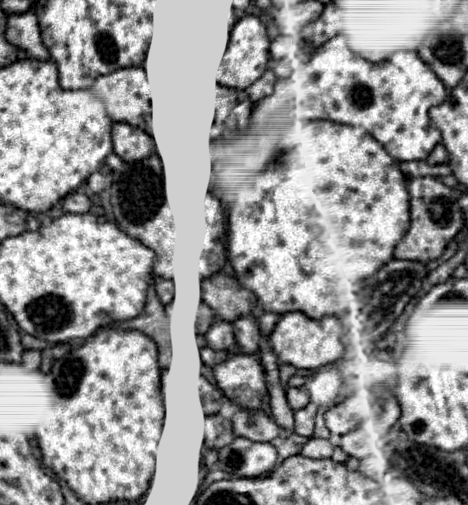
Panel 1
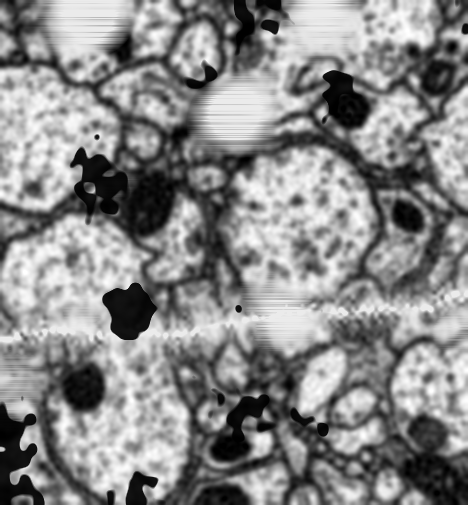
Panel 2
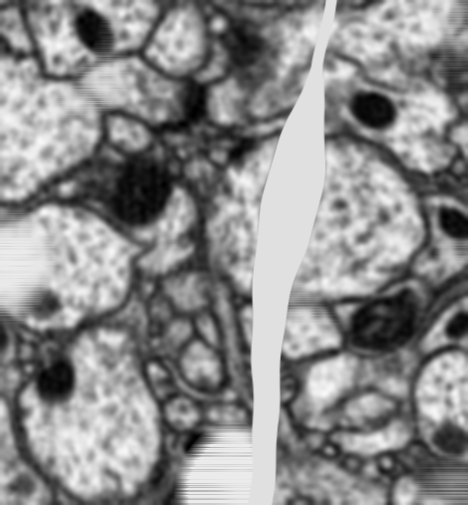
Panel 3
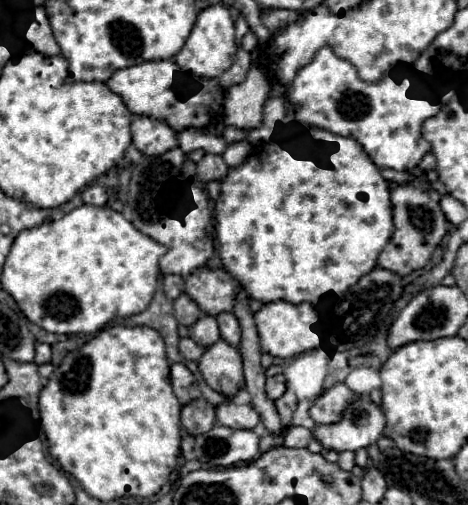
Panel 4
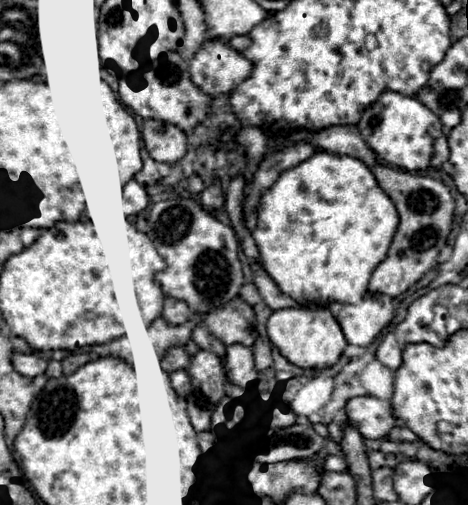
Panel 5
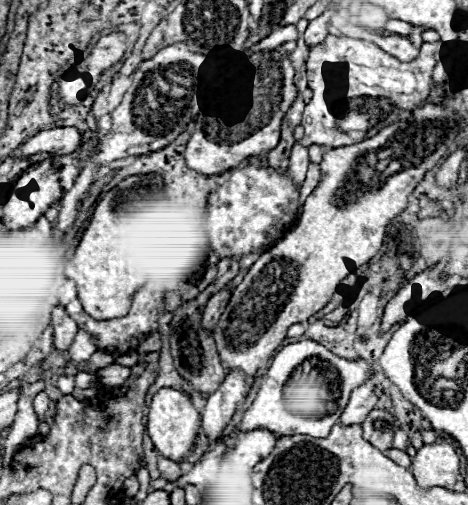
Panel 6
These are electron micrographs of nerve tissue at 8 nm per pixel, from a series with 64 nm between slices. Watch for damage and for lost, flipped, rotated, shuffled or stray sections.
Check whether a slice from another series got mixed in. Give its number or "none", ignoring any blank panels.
6

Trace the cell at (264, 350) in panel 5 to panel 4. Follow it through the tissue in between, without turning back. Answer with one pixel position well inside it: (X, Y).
(228, 324)

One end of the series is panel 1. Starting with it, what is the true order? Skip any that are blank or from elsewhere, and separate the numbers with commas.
1, 4, 3, 2, 5

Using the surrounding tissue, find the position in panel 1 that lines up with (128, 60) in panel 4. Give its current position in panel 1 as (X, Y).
(107, 67)

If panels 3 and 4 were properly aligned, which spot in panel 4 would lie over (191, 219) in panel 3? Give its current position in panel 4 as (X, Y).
(205, 221)

